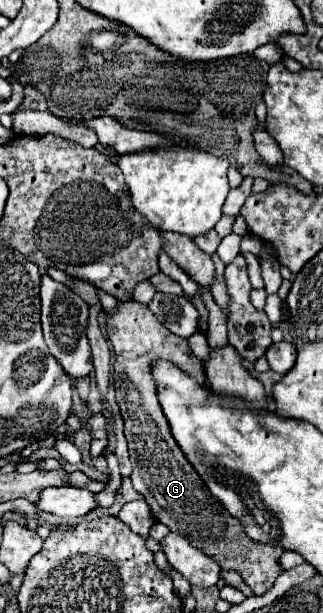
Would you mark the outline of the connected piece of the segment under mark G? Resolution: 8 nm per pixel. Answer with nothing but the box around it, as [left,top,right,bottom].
[107,299,283,595]

